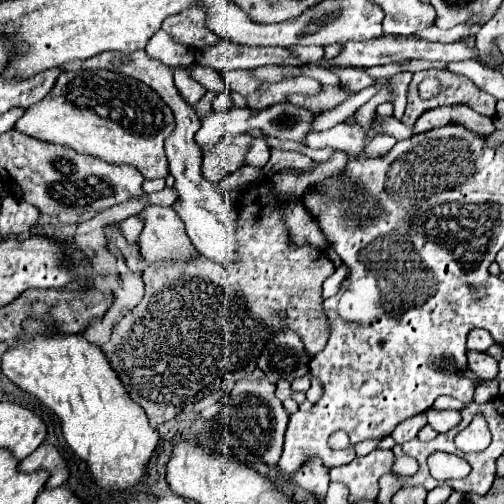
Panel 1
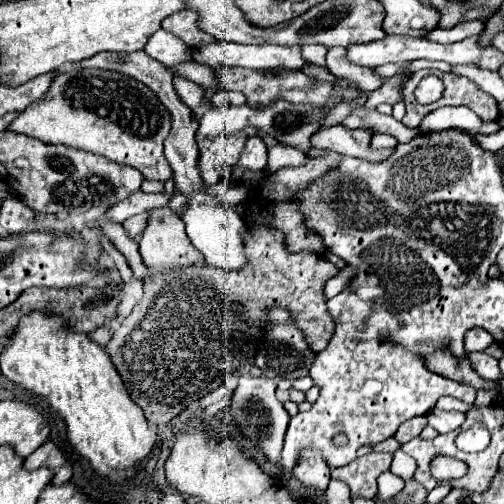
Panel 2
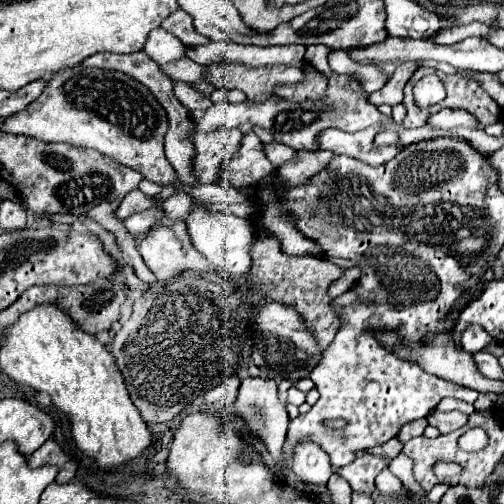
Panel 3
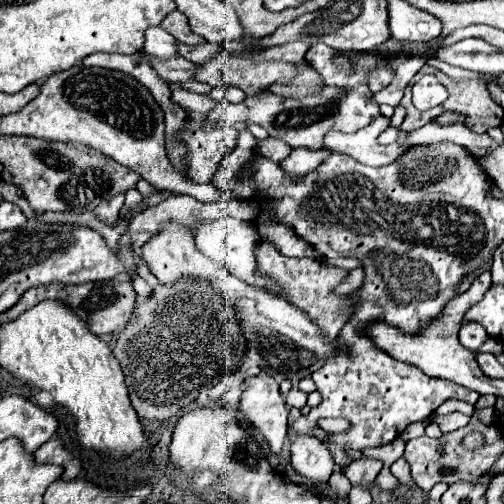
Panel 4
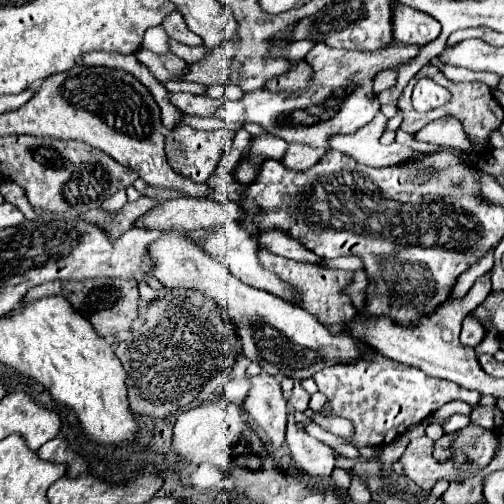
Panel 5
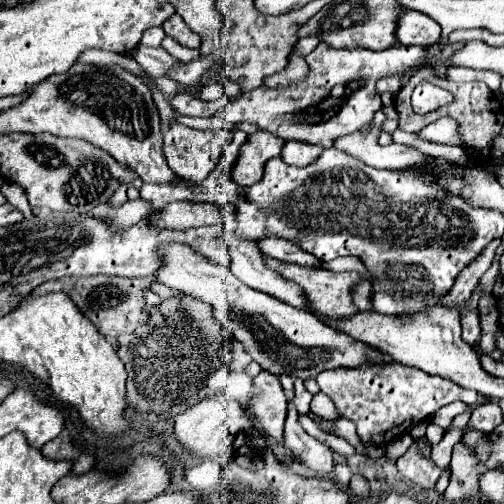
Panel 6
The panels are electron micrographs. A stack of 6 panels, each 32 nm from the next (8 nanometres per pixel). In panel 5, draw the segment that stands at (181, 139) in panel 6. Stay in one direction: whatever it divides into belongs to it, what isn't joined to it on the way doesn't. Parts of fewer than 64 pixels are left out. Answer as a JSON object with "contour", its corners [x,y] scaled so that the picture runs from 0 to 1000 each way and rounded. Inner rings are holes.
{"contour":[[[377,250],[345,254],[329,266],[329,310],[333,321],[341,321],[341,333],[381,361],[409,361],[413,349],[421,349],[421,337],[429,337],[429,325],[437,321],[437,310],[452,290],[460,290],[468,258],[440,254],[440,258],[385,258]]]}

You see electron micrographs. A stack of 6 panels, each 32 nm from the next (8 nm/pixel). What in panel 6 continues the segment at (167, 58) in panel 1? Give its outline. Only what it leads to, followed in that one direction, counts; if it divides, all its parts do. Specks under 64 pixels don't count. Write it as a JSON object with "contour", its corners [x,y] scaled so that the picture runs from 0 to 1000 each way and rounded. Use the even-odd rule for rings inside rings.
{"contour":[[[313,52],[313,56],[298,56],[294,63],[286,63],[282,71],[282,87],[286,91],[302,91],[302,95],[321,95],[321,79],[325,79],[325,60]]]}

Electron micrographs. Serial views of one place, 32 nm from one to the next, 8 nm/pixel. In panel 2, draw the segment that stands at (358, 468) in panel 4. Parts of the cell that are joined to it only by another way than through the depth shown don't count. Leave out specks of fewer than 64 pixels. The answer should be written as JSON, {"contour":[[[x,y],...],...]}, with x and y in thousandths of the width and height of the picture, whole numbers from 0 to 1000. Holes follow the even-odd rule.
{"contour":[[[734,897],[718,909],[706,909],[698,921],[675,925],[659,933],[663,952],[679,952],[694,964],[698,988],[722,984],[722,988],[746,988],[750,980],[750,956],[746,948],[774,933],[778,901],[770,897]]]}

